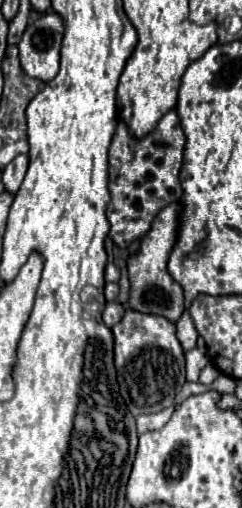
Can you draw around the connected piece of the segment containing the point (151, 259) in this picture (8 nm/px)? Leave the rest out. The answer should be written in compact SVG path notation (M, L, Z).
M170 203L166 205L152 221L150 231L142 237L138 253L128 257L128 279L130 279L130 297L126 301L126 307L140 311L140 313L150 313L150 315L160 315L166 317L168 321L176 323L182 313L184 313L184 295L182 287L166 273L166 261L168 255L176 243L176 231L178 231L178 213L180 205Z

